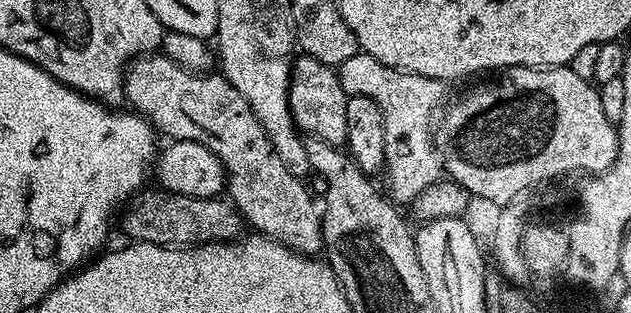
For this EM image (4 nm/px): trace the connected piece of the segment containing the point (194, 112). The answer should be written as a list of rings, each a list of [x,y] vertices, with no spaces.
[[[149,52],[134,57],[124,76],[124,101],[129,101],[141,117],[148,118],[164,137],[166,134],[166,139],[191,140],[215,152],[225,166],[228,197],[254,231],[306,256],[322,249],[321,210],[318,203],[313,203],[310,187],[279,160],[279,152],[275,152],[255,112],[251,112],[251,104],[224,74],[184,70],[165,53]]]

